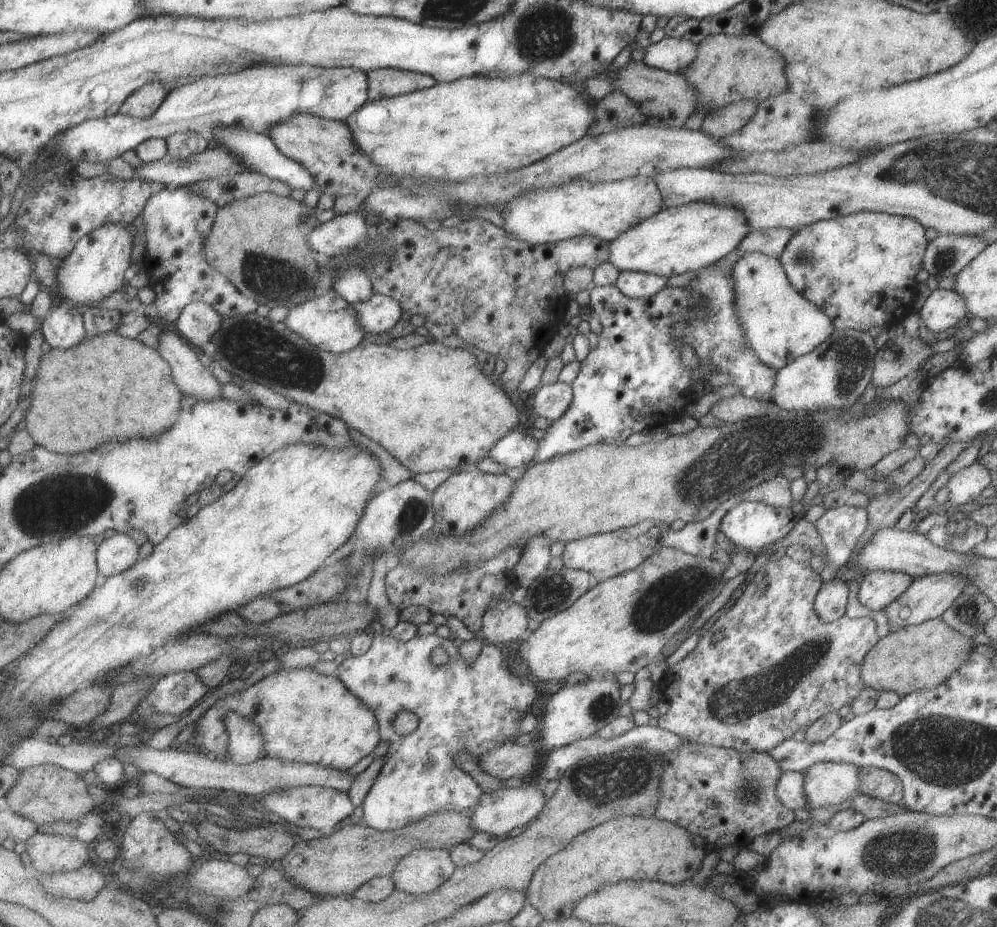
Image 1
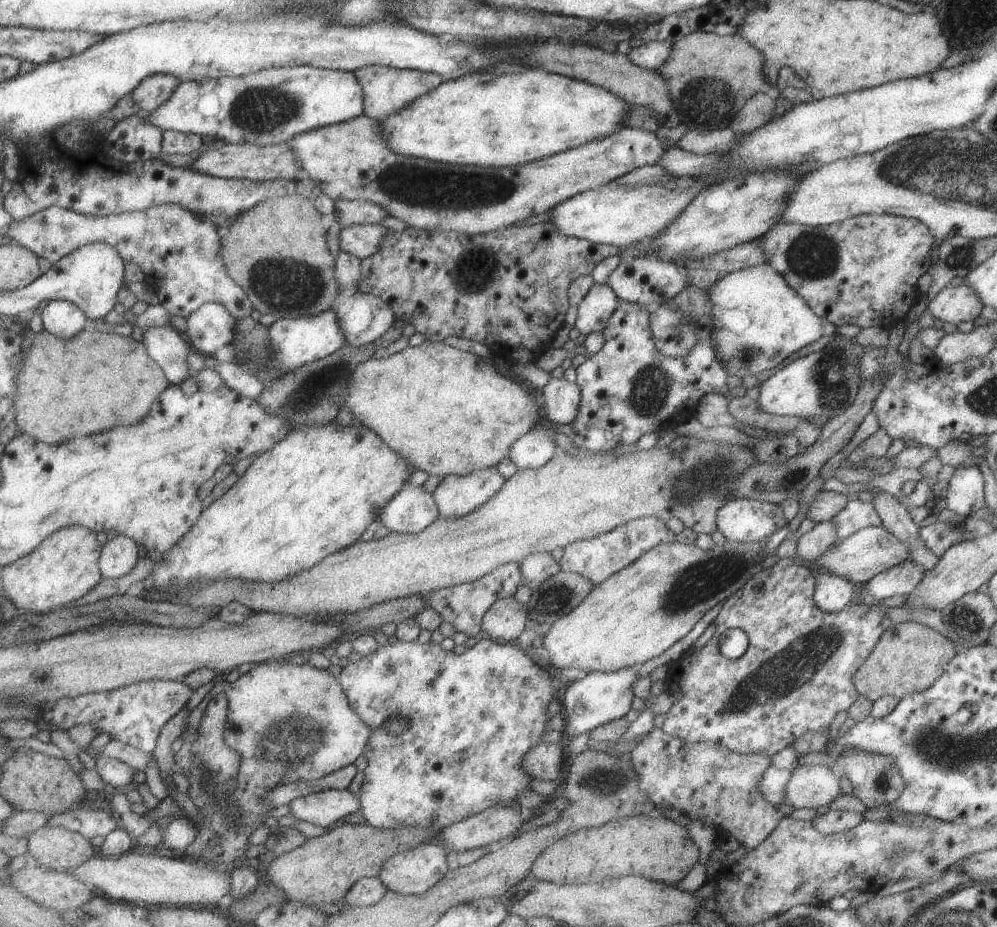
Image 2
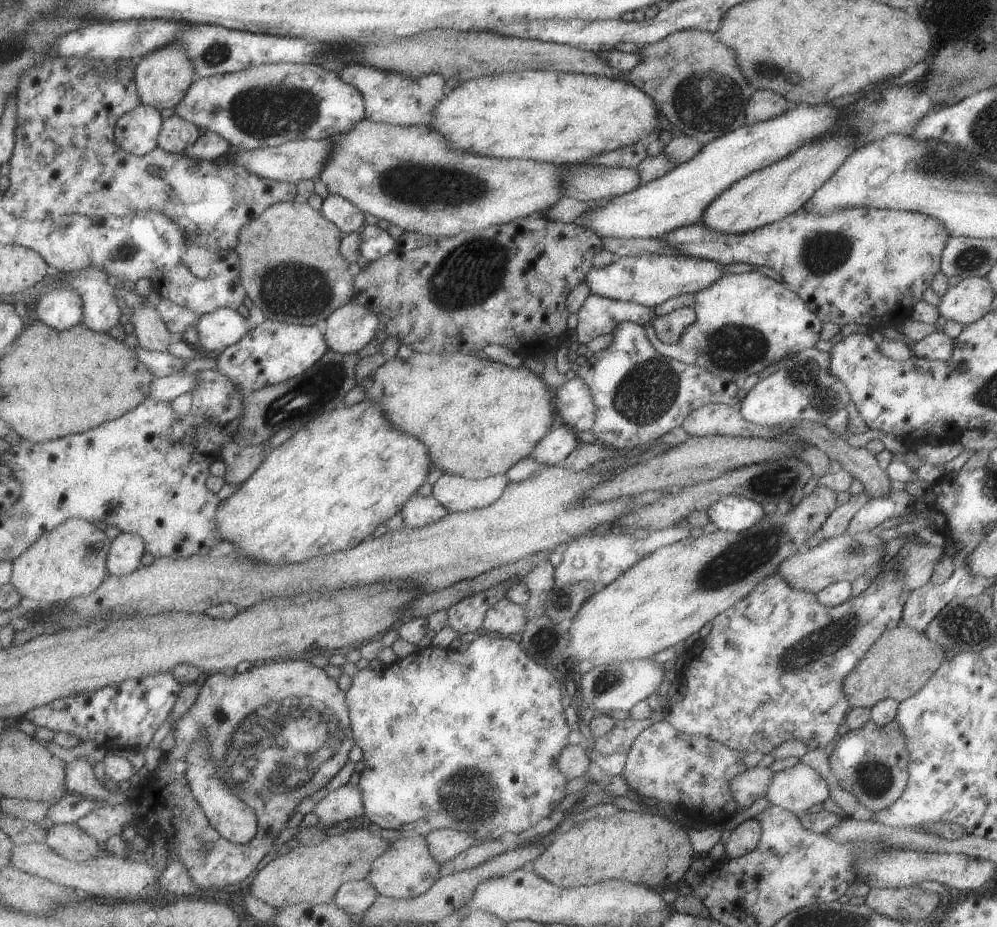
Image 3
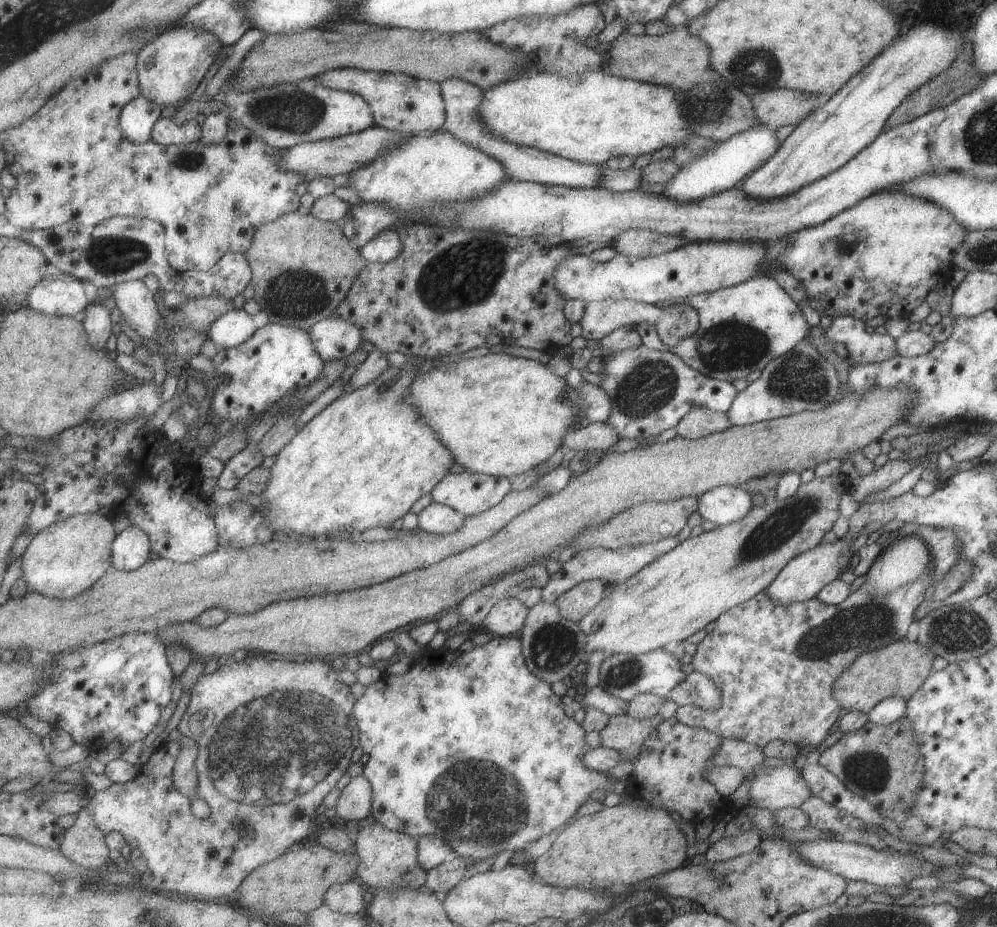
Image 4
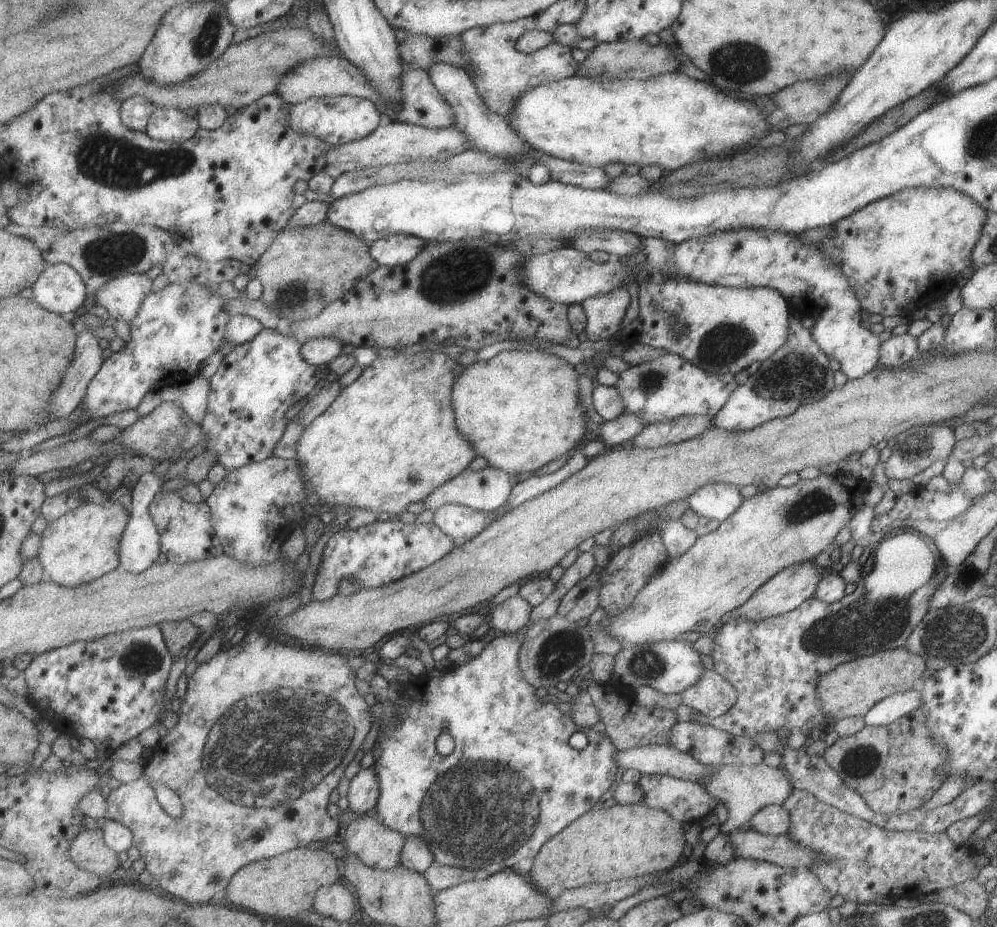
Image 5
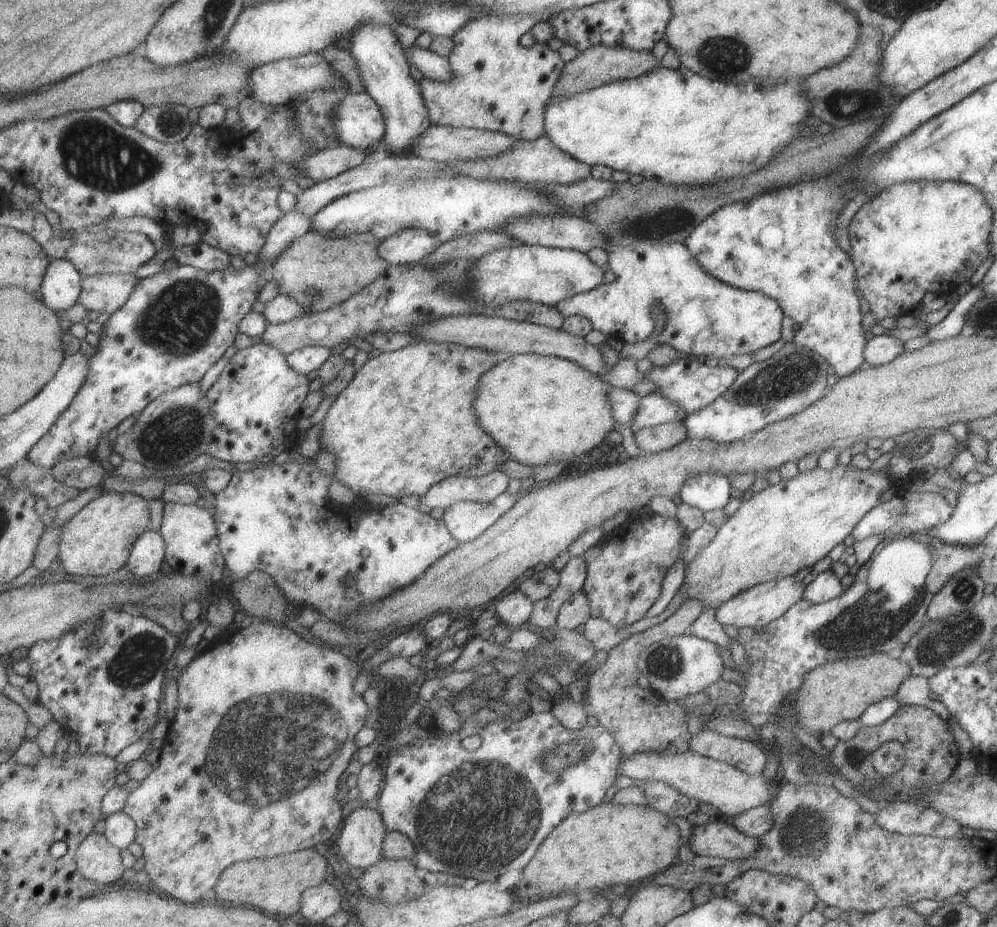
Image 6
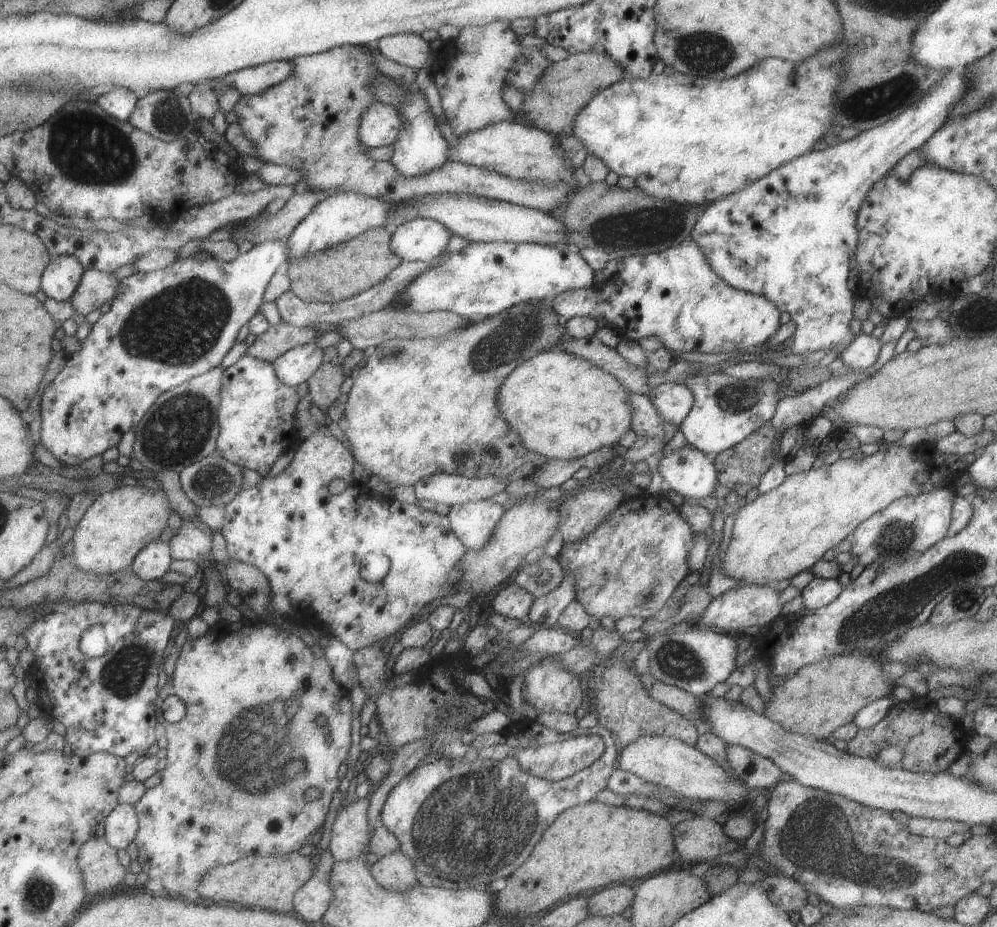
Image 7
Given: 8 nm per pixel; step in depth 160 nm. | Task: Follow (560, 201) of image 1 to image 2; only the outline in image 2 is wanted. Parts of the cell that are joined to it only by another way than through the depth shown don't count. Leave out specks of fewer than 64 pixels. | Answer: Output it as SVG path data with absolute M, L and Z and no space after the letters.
M675 177L665 184L638 187L613 187L601 185L573 195L556 204L550 212L548 223L565 236L587 239L592 243L615 245L623 250L641 239L659 236L666 225L671 224L681 211L709 186L703 177Z

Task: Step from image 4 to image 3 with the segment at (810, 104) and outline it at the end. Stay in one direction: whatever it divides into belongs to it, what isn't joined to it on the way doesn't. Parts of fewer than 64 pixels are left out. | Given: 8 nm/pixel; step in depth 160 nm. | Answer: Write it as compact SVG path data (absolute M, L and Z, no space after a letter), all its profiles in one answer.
M757 89L745 104L745 125L752 125L779 116L795 106L776 92Z

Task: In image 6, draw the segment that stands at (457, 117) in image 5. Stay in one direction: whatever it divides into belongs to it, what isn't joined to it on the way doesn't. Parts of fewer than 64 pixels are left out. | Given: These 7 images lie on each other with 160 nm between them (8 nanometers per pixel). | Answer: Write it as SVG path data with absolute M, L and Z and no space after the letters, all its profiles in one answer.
M413 43L410 48L402 47L409 66L414 66L425 79L434 81L448 81L452 72L448 60L431 52L428 48L420 48Z

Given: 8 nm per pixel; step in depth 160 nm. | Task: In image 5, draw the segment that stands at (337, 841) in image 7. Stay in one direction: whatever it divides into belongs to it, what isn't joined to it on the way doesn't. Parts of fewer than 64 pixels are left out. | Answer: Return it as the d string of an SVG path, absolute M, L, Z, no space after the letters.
M366 813L351 821L344 831L345 848L369 868L389 870L399 866L398 856L405 836L387 828Z

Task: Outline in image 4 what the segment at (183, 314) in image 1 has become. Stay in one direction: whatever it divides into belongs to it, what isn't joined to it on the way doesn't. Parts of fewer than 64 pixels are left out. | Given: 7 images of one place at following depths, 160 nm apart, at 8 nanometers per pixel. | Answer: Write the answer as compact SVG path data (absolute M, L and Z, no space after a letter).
M233 308L210 324L207 336L216 347L228 349L247 340L255 329L250 314L243 309Z

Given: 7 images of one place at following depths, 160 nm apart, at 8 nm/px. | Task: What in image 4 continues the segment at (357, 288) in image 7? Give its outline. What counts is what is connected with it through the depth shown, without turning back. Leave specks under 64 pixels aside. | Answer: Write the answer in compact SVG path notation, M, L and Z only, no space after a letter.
M303 210L285 213L273 222L263 223L257 227L251 246L243 254L252 272L249 284L253 286L253 298L267 314L269 322L305 331L330 316L345 298L353 279L368 263L358 250L345 238L339 223L320 221Z

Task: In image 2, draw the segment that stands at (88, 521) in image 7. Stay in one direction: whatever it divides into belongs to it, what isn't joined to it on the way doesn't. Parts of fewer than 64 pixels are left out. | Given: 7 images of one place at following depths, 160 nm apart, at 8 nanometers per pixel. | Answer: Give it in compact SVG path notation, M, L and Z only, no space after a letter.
M66 526L46 536L30 553L14 560L1 569L1 580L4 595L19 610L31 613L47 613L61 608L67 602L73 602L83 596L101 580L98 558L102 545L95 539L95 533L82 526Z

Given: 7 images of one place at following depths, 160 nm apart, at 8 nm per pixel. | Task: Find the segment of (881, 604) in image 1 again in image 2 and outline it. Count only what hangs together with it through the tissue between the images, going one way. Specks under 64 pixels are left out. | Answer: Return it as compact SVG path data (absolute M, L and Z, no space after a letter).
M907 558L883 572L878 572L864 583L864 586L877 600L893 595L907 596L922 581L923 573L921 566Z

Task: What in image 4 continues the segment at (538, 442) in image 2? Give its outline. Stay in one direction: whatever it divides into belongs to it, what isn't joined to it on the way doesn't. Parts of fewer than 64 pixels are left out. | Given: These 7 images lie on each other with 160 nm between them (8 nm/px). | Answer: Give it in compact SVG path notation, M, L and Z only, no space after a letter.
M594 422L585 427L578 425L569 428L563 435L562 444L564 452L568 450L596 452L599 454L609 451L619 440L617 431L606 422Z

